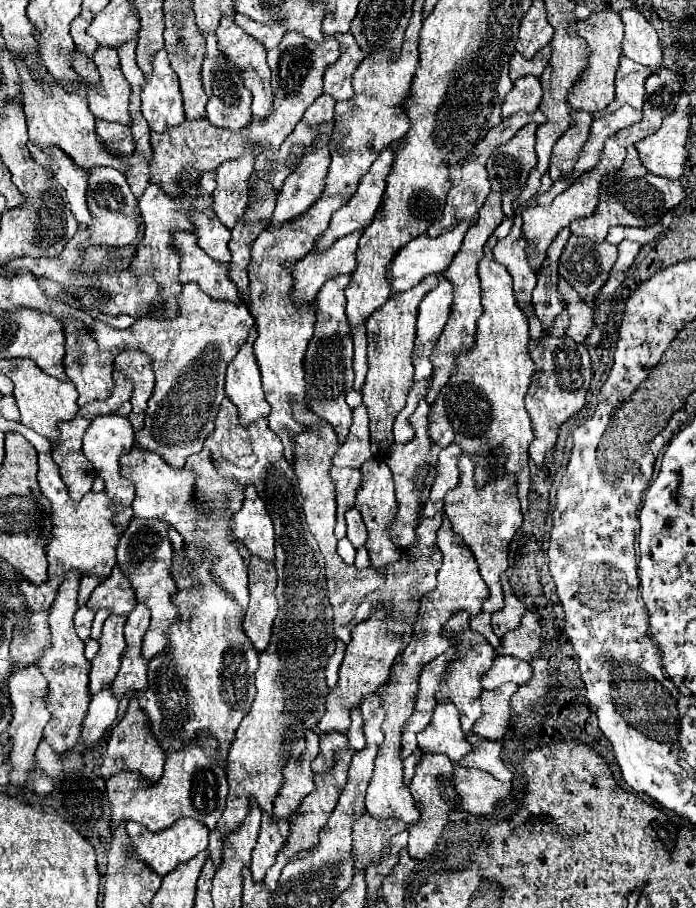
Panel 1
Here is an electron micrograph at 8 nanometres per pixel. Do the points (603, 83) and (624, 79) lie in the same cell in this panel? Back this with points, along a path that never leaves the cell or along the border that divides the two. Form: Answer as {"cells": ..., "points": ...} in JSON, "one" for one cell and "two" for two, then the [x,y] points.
{"cells":"two","points":[[592,113],[605,110],[605,108],[607,108],[607,106],[609,106],[611,102],[614,102],[615,74],[617,73],[617,68],[622,56]]}

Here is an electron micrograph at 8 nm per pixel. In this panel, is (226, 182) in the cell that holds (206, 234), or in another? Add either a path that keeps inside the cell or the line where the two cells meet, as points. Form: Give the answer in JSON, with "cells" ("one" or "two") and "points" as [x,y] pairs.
{"cells":"two","points":[[216,171],[216,188],[213,190],[213,193],[211,194],[211,208],[212,211],[217,215],[217,218],[228,229],[230,229]]}

